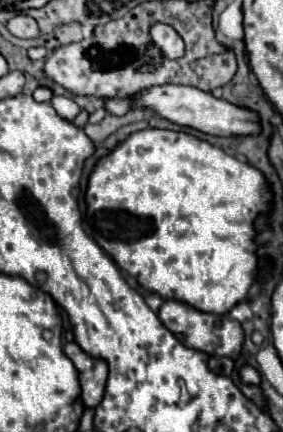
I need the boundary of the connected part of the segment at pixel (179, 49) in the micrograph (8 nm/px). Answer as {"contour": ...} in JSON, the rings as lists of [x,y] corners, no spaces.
{"contour":[[[155,22],[155,24],[151,24],[149,34],[151,34],[153,42],[161,48],[165,58],[175,60],[175,58],[181,58],[185,54],[185,44],[183,44],[181,36],[169,24]]]}

